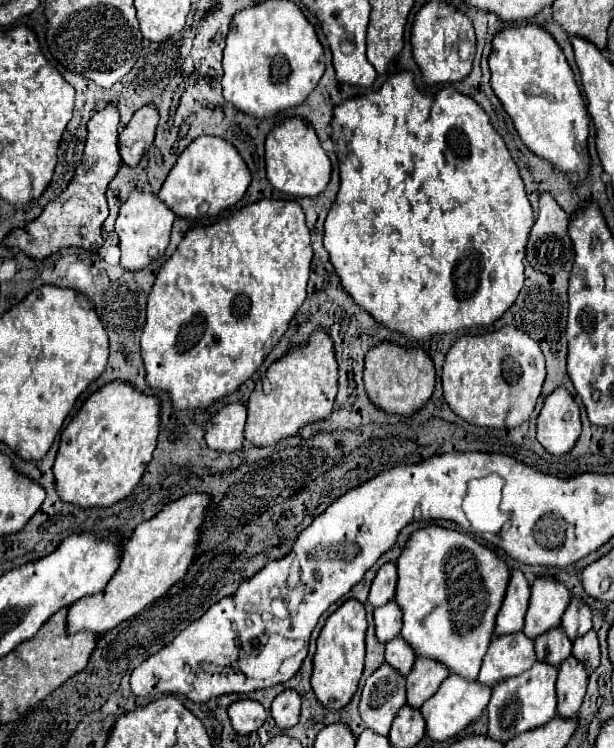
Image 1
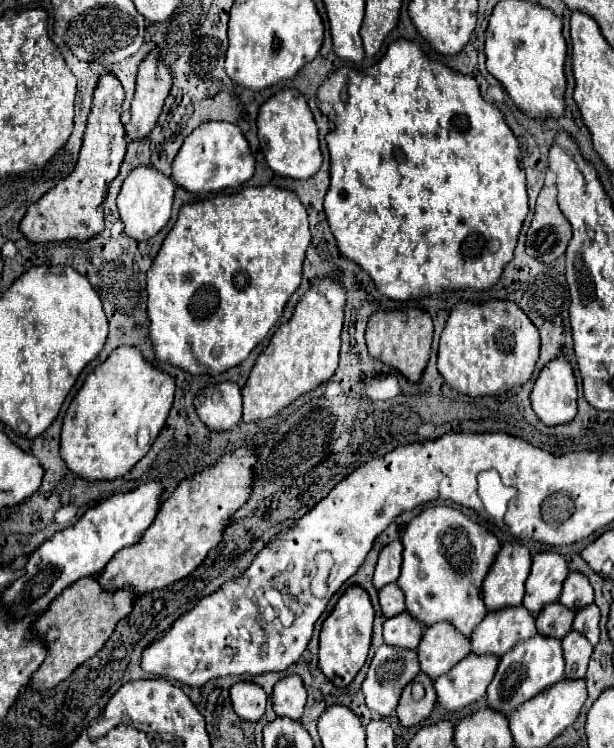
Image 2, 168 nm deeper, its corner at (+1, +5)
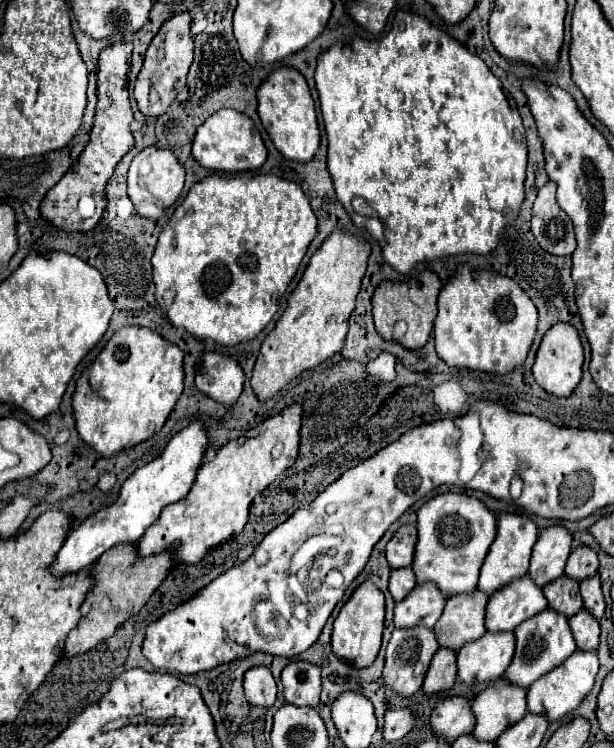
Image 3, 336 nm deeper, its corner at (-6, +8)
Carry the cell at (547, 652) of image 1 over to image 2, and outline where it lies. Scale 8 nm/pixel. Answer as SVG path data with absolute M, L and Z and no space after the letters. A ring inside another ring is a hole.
M556 601L556 605L548 605L548 609L540 611L540 617L536 617L536 629L542 635L562 639L572 629L572 621L574 621L572 609L564 609L564 605Z

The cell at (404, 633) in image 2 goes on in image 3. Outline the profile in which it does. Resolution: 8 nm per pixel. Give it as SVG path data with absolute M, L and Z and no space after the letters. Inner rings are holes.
M415 586L411 594L395 604L395 628L433 628L445 606L443 594L435 586Z

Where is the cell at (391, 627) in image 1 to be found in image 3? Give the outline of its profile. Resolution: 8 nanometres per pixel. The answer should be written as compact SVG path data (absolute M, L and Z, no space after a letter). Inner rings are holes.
M403 568L403 570L393 570L391 578L389 578L389 592L393 596L395 602L401 602L411 588L415 588L415 574L411 568Z

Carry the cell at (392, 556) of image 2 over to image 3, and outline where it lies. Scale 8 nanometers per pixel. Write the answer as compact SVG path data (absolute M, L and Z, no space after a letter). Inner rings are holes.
M415 524L401 526L395 536L387 544L387 562L391 570L411 566L413 554L415 554L415 544L417 544L417 528Z

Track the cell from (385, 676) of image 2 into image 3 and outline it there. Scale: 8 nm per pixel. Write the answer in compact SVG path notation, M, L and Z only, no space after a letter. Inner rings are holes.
M395 628L385 652L385 668L383 668L383 682L391 688L397 696L413 696L421 684L423 676L431 664L433 654L439 650L433 630L427 628Z

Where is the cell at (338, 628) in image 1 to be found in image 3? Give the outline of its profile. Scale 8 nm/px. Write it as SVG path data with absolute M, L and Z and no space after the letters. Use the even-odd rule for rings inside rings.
M363 582L355 588L351 598L343 604L339 616L333 622L333 638L331 648L339 660L353 664L355 668L367 668L377 658L383 636L383 620L385 620L385 596L373 582Z

